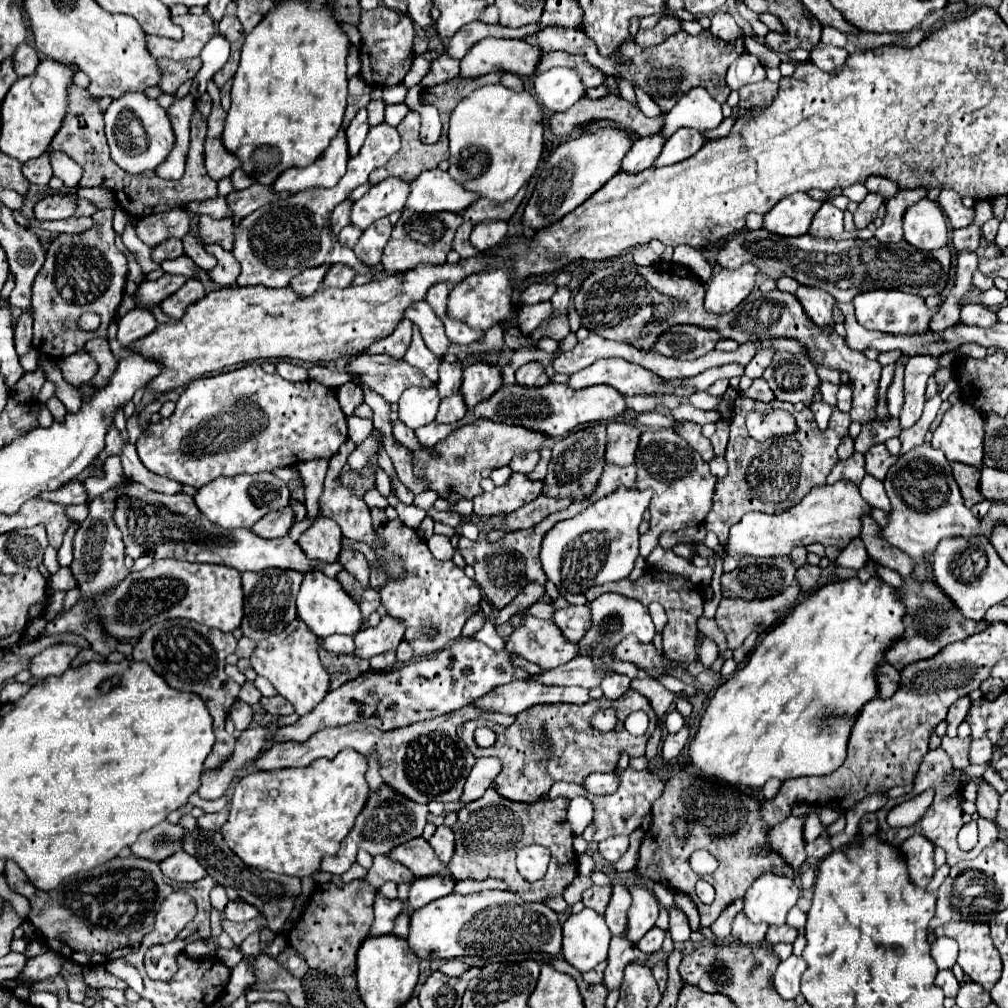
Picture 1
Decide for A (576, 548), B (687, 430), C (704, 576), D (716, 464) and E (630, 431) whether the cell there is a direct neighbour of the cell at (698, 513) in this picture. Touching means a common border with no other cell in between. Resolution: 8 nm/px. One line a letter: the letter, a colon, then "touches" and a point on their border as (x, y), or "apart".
A: touches (644, 490)
B: touches (689, 445)
C: touches (651, 552)
D: touches (710, 472)
E: touches (636, 446)

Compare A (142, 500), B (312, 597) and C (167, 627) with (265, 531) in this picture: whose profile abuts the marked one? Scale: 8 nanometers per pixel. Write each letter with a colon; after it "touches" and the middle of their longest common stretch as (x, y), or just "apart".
A: touches (266, 538)
B: apart
C: apart

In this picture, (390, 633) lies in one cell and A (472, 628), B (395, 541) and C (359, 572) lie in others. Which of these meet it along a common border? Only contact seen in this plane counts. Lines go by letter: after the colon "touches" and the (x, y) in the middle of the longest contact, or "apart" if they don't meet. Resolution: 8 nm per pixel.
A: apart
B: touches (400, 621)
C: apart

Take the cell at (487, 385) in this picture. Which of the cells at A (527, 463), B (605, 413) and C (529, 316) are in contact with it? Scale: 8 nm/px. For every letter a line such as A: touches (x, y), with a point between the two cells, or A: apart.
A: apart
B: touches (485, 398)
C: apart

